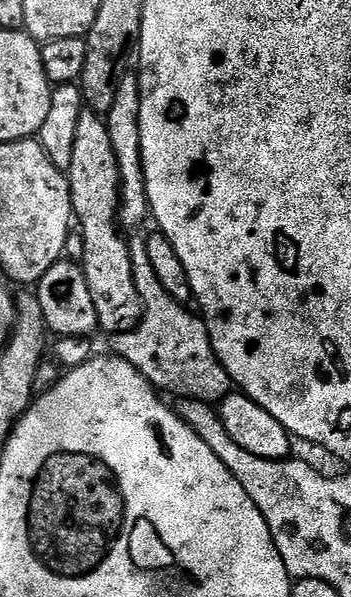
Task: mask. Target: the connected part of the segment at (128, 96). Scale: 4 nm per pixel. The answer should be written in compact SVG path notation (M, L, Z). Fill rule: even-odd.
M122 75L117 84L115 102L107 114L111 146L115 150L118 172L121 175L121 207L119 220L126 229L137 228L150 215L149 199L145 189L145 171L141 161L141 139L139 138L139 106L141 105L141 81L136 75Z

